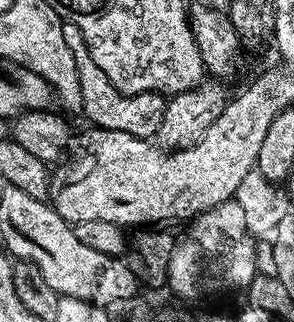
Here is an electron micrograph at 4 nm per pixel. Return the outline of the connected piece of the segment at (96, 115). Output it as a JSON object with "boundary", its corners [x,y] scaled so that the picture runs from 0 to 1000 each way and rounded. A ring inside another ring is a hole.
{"boundary":[[[218,68],[211,112],[224,137],[238,143],[238,171],[252,171],[252,208],[265,208],[265,273],[279,283],[282,360],[303,363],[310,385],[333,401],[371,401],[374,407],[429,407],[459,425],[493,432],[527,429],[541,385],[551,382],[551,357],[565,357],[571,329],[561,292],[551,289],[473,289],[435,295],[401,283],[333,196],[306,171],[293,146],[293,121],[279,121],[279,96],[252,84],[252,71]]]}

